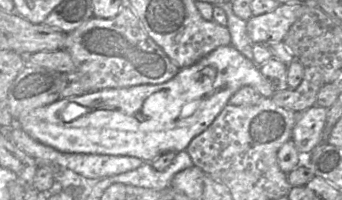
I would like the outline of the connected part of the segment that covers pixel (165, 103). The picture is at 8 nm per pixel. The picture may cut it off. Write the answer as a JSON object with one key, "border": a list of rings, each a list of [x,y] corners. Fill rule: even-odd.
{"border":[[[231,45],[220,46],[208,55],[189,67],[180,69],[179,72],[169,81],[157,85],[137,85],[125,88],[107,88],[87,92],[80,96],[72,96],[55,101],[49,105],[36,108],[24,117],[20,117],[16,124],[24,130],[31,138],[40,143],[50,146],[64,153],[81,153],[81,154],[101,154],[113,156],[132,156],[142,159],[144,162],[151,162],[159,155],[165,152],[181,152],[185,151],[193,138],[204,132],[220,114],[225,106],[229,104],[230,98],[244,86],[254,88],[261,96],[265,98],[273,97],[275,91],[272,89],[268,81],[262,76],[259,66],[252,60],[245,57],[237,49]]]}

